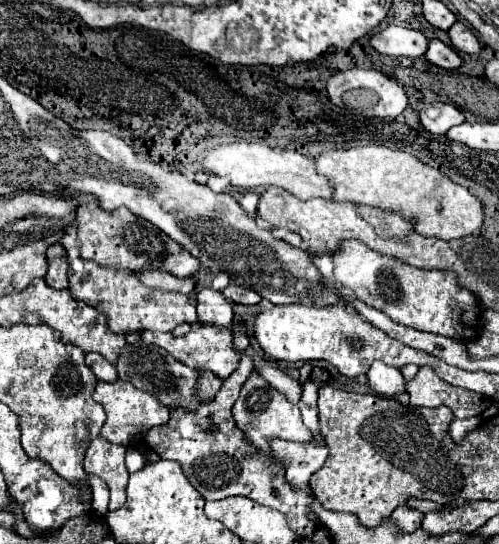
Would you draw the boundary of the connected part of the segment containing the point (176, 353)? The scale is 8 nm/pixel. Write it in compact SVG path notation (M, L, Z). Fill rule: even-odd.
M198 326L192 328L186 336L172 336L172 332L142 332L142 340L146 344L156 344L164 350L168 350L176 360L180 360L182 364L198 370L198 368L208 368L214 374L218 374L220 378L228 378L236 368L238 368L238 360L242 358L242 352L234 348L232 342L232 330L230 328L216 328L216 326Z

